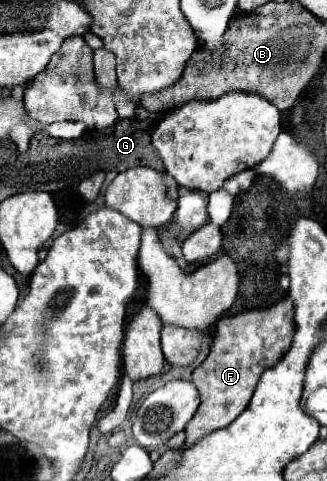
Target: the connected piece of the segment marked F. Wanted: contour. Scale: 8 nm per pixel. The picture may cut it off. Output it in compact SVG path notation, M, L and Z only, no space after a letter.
M286 297L268 309L252 309L234 317L224 317L216 325L216 337L206 361L194 369L192 383L200 393L200 407L186 427L186 447L198 439L232 423L250 403L254 387L264 369L276 365L292 343L292 301Z

